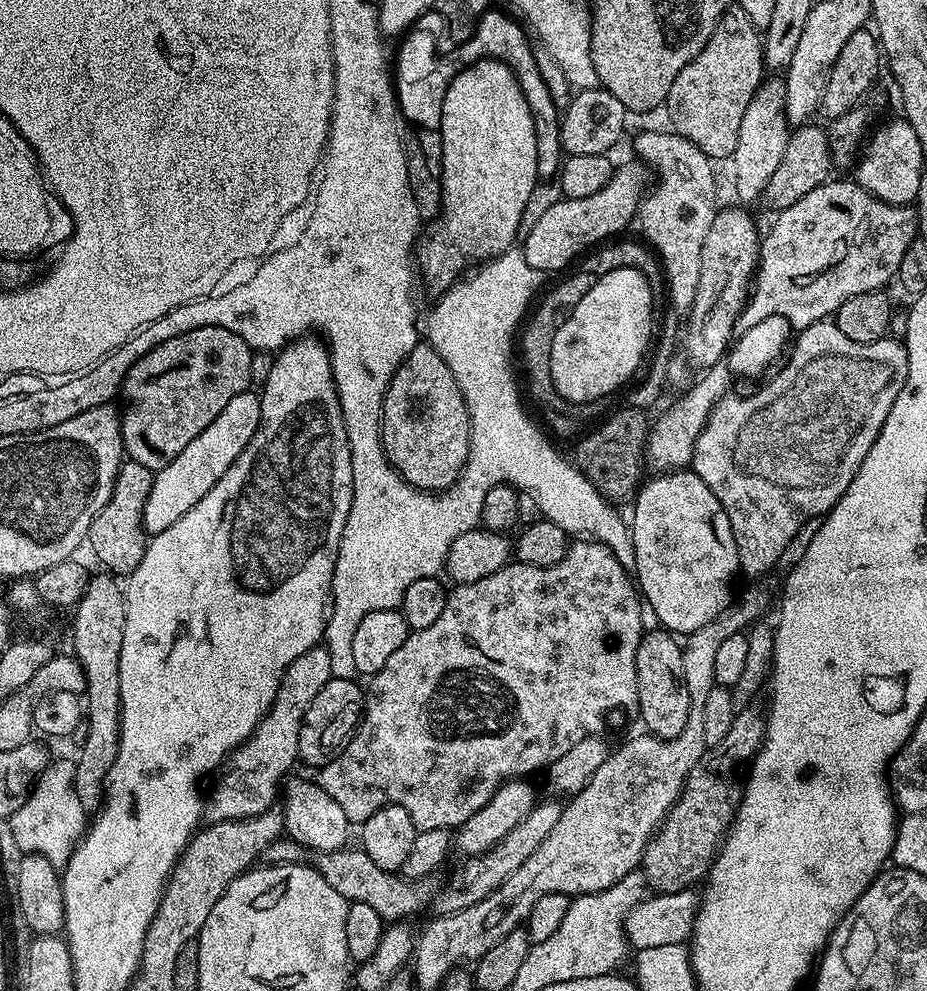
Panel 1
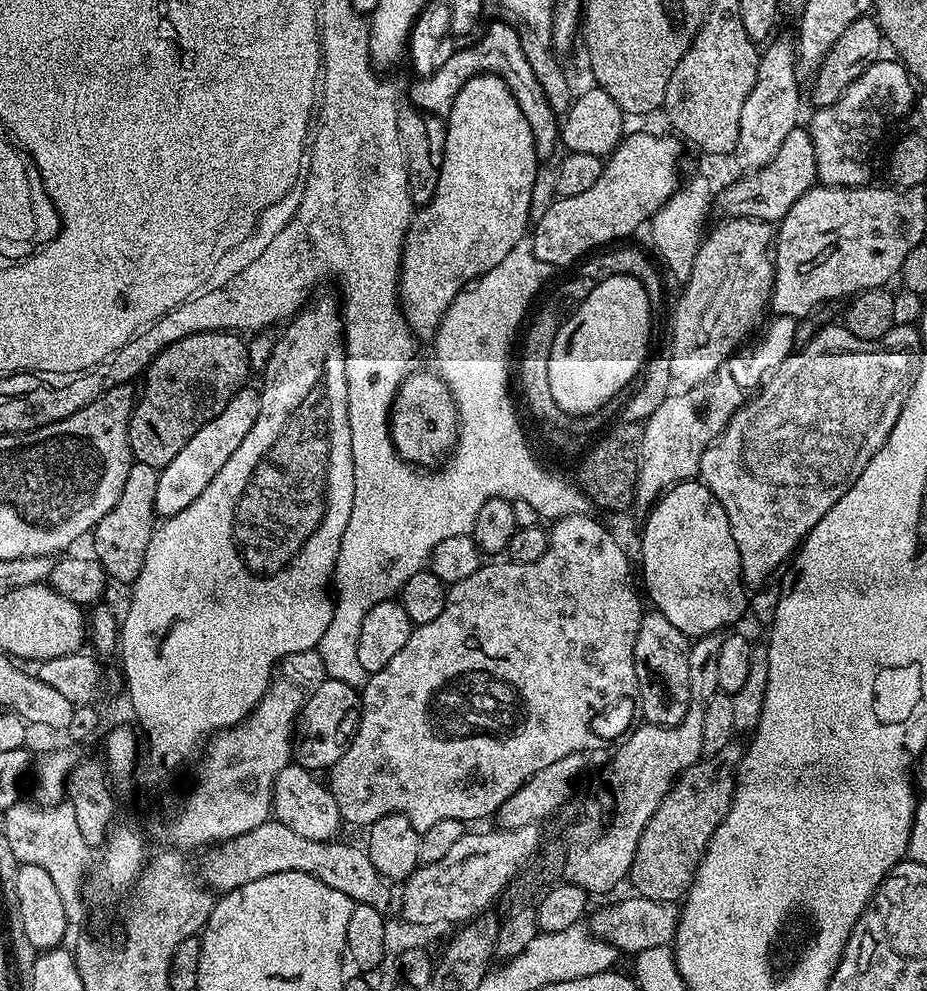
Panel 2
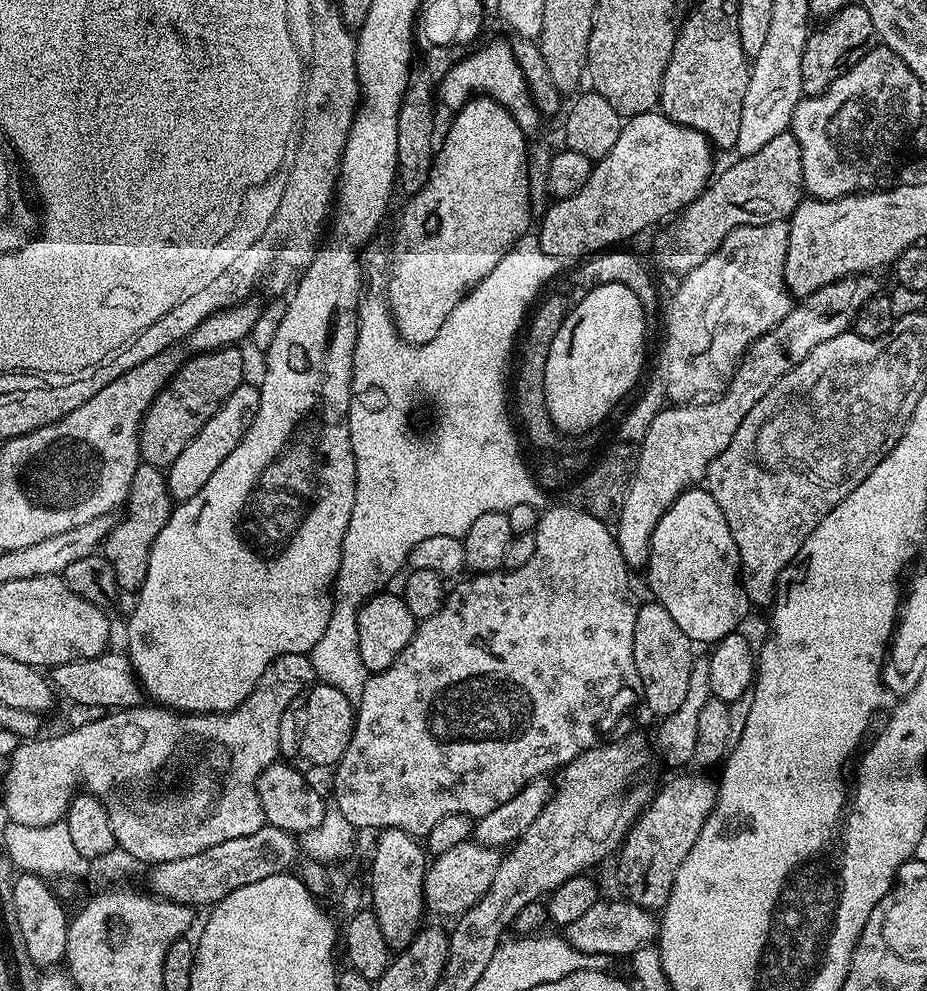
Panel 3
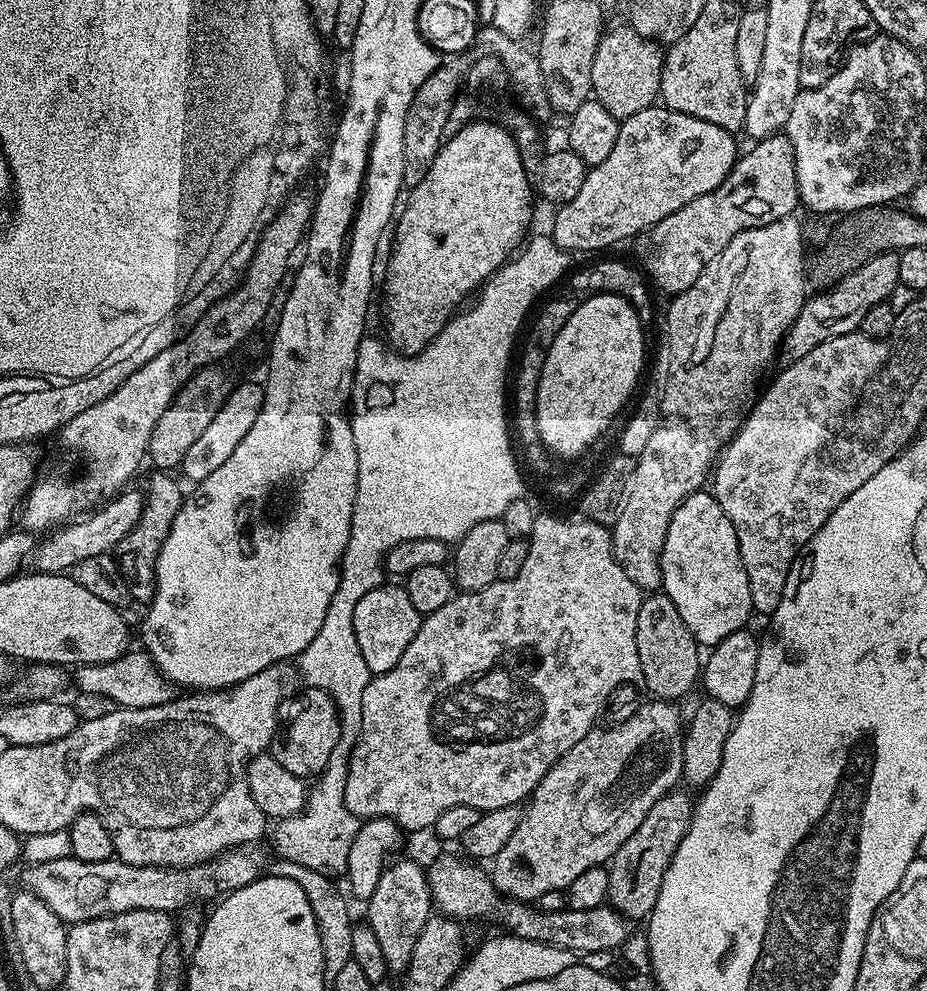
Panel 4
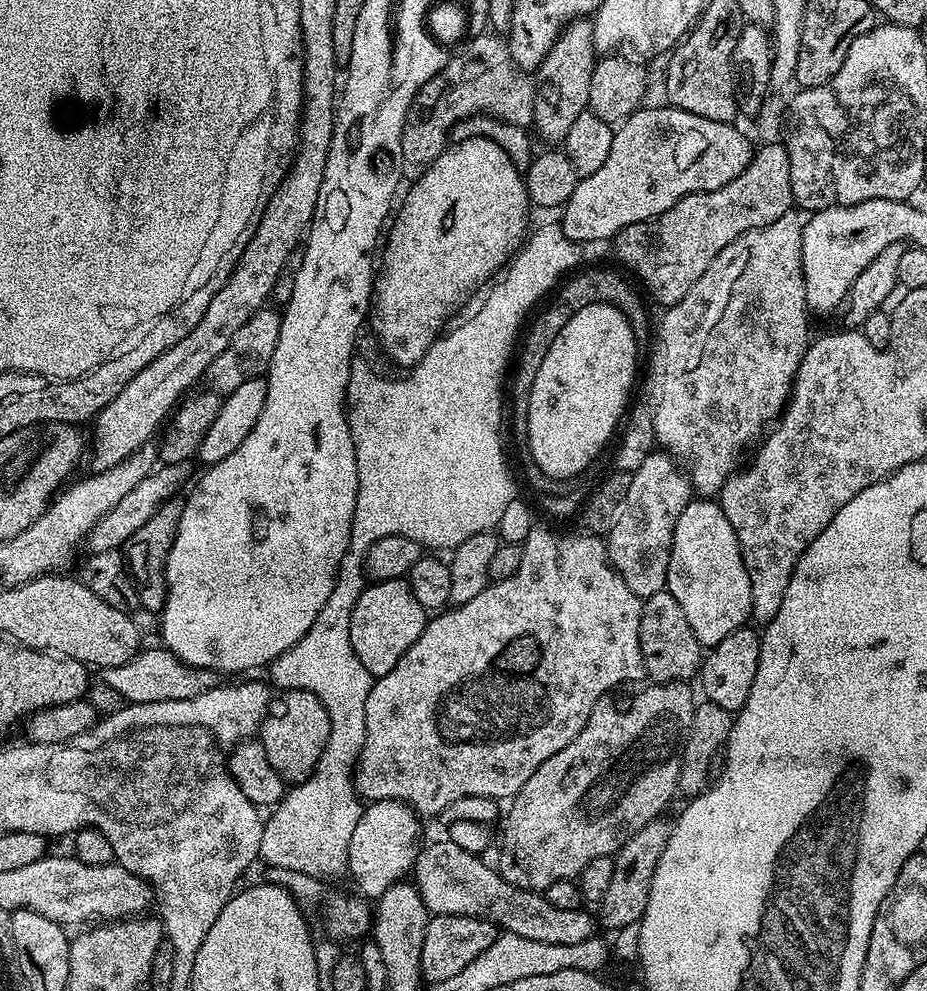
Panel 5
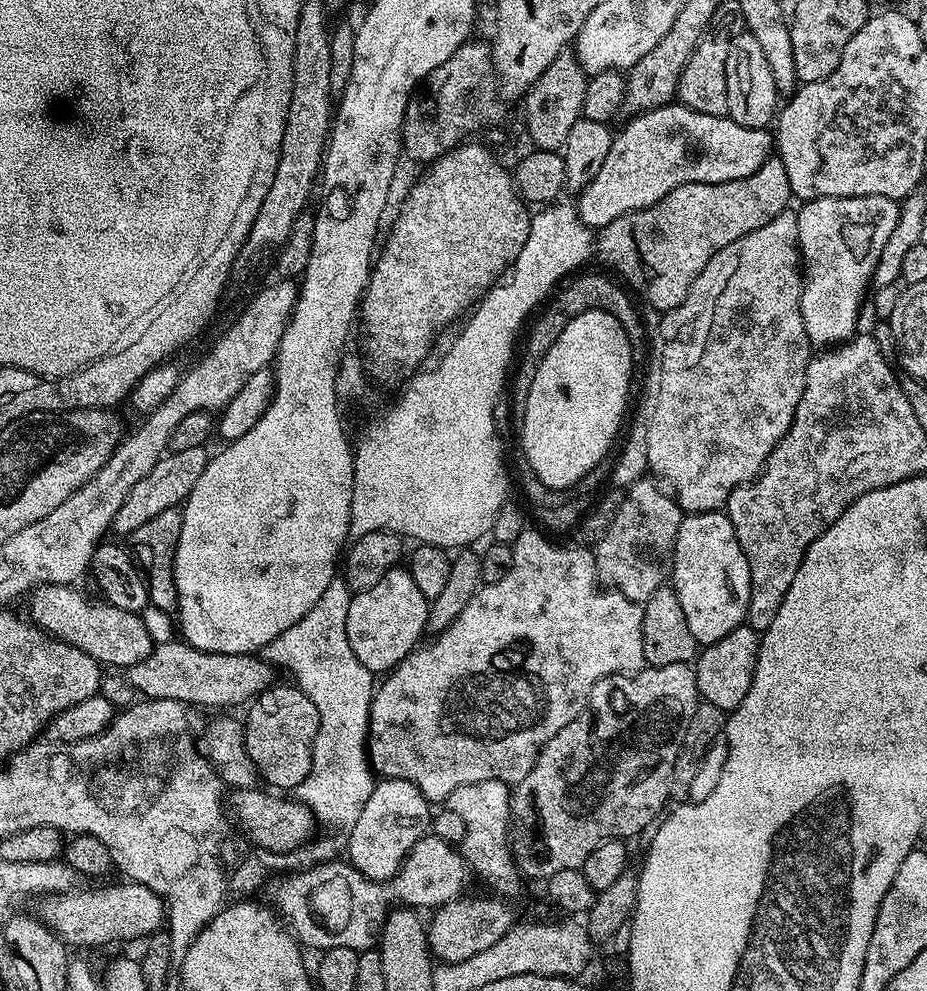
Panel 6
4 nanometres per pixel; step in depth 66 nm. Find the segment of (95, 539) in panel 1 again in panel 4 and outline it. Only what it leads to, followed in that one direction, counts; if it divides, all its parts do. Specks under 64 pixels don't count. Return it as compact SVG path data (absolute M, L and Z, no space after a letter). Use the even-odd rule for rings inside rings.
M156 470L148 480L148 489L143 489L144 509L130 534L118 542L115 550L116 565L126 578L126 586L130 590L133 601L151 601L156 592L156 563L158 554L170 534L170 526L174 526L174 518L178 518L178 510L186 499L186 492L176 485L175 475L164 470Z

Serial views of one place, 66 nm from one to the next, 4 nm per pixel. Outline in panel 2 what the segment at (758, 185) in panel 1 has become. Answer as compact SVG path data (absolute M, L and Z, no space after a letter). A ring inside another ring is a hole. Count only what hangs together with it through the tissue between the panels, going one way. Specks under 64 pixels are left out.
M791 39L775 40L767 45L768 49L760 52L758 78L754 82L754 90L750 90L750 98L746 98L746 106L742 106L742 122L738 122L738 146L734 160L744 170L755 170L770 163L778 152L778 146L786 142L786 134L798 126L796 115L800 112L802 80L798 75L796 46Z

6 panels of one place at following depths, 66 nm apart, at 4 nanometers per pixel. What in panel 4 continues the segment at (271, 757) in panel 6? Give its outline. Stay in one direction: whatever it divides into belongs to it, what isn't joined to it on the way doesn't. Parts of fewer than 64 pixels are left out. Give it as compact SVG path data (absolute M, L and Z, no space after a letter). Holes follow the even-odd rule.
M317 688L301 691L296 702L296 713L292 721L283 725L280 752L275 753L276 761L286 766L290 774L301 778L315 777L327 768L330 754L334 754L334 746L338 746L340 741L340 711L326 690Z

